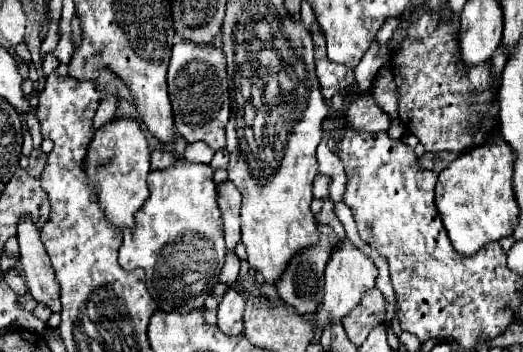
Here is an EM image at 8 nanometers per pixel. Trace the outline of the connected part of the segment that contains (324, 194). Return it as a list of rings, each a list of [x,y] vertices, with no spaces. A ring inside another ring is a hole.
[[[318,174],[313,181],[313,197],[327,200],[329,198],[329,177]]]

